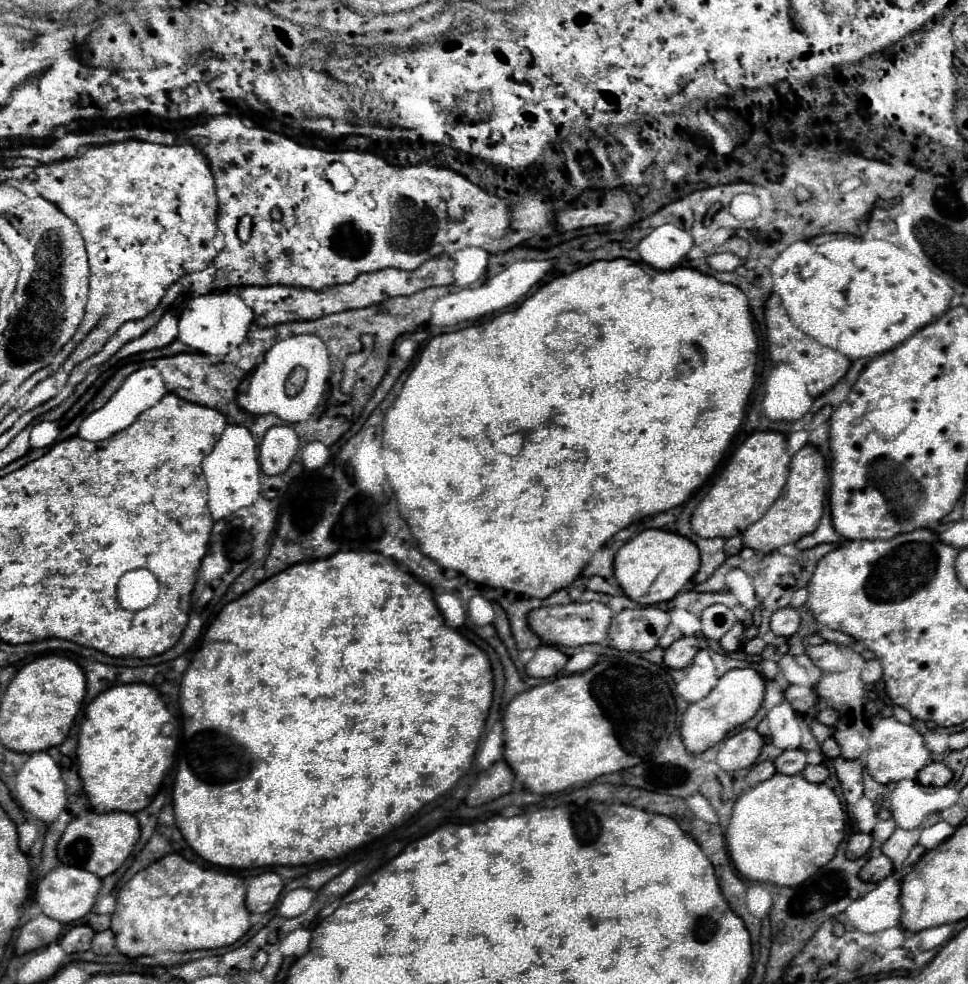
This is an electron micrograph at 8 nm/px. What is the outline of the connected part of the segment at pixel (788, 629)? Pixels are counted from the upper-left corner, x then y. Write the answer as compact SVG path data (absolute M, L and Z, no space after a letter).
M794 607L778 609L770 619L770 629L776 635L784 635L784 637L796 635L798 627L800 627L800 615L798 615L798 609L794 609Z

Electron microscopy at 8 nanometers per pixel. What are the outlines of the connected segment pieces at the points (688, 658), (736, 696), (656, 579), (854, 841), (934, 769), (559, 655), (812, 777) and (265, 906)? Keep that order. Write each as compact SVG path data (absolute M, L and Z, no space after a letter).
M680 637L664 653L664 665L670 669L684 669L692 663L698 651L698 637Z
M730 669L724 673L716 687L700 701L690 703L684 711L682 725L680 725L680 737L684 747L690 753L702 753L708 747L720 743L726 735L730 735L734 729L738 729L742 723L750 721L754 713L760 709L764 699L764 681L754 669Z
M644 529L634 539L628 539L614 557L614 577L624 593L640 605L656 605L670 601L700 567L698 547L678 533L662 529Z
M854 833L848 839L848 845L846 845L846 857L848 859L858 859L858 857L866 855L866 851L870 847L872 847L872 835L868 835L868 833Z
M928 763L920 773L918 773L918 781L922 785L936 785L936 787L942 787L942 785L948 785L952 779L952 771L944 765L944 763Z
M538 645L534 649L534 657L528 661L526 665L526 673L530 677L542 677L542 679L550 679L556 677L556 673L560 673L566 665L568 657L564 651L560 651L558 647L550 647L550 645Z
M808 765L808 767L802 771L802 775L804 775L810 783L822 783L822 781L826 781L826 777L828 777L828 769L826 769L824 765Z
M266 871L256 875L246 885L246 907L250 913L266 913L274 907L284 888L282 877L278 873Z

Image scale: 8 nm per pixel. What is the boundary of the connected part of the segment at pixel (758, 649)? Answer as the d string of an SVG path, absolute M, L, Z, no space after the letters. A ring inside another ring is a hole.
M760 637L748 639L748 641L744 643L744 651L746 651L748 655L760 655L760 653L764 651L764 647L766 647L766 643L764 643Z

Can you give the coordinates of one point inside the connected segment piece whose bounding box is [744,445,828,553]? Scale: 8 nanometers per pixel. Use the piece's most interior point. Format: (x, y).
(797, 512)

